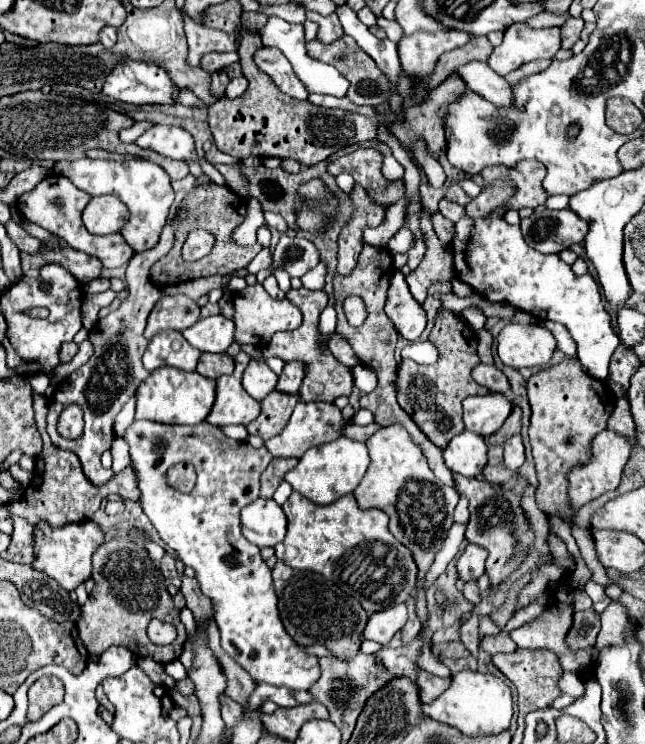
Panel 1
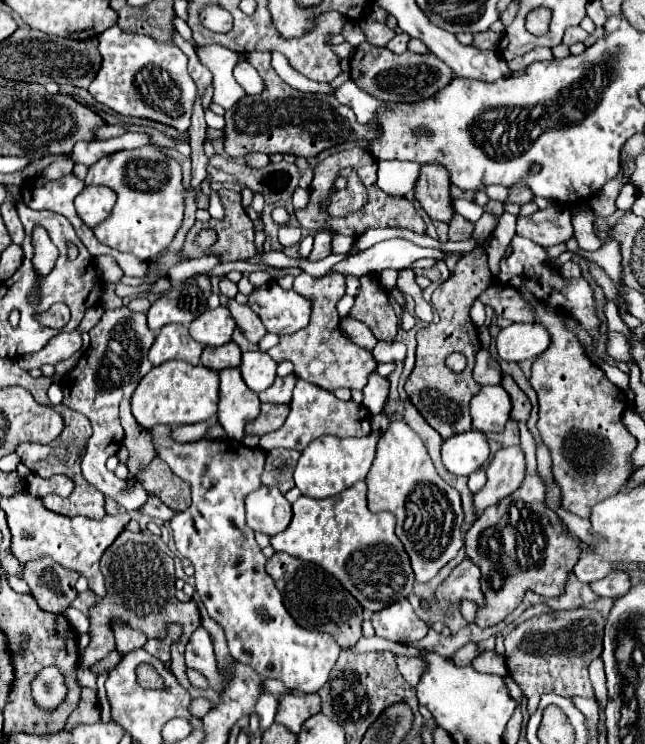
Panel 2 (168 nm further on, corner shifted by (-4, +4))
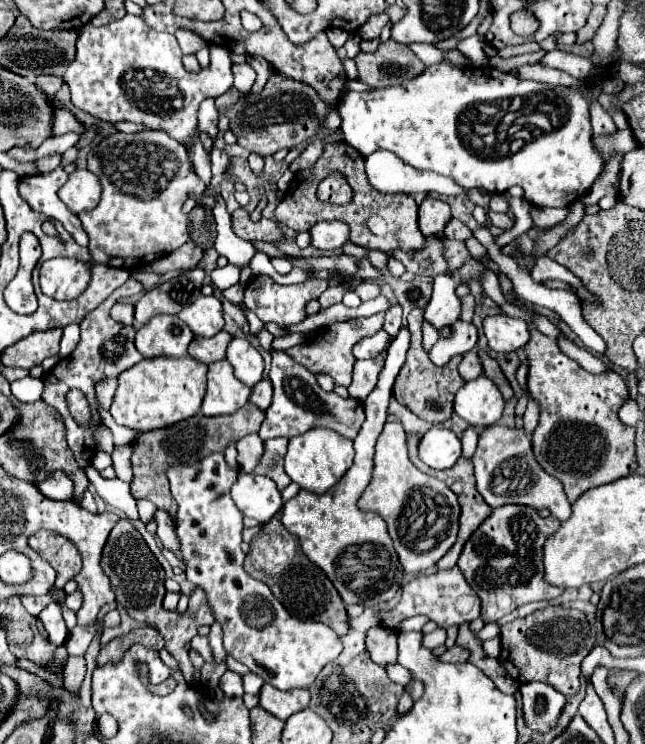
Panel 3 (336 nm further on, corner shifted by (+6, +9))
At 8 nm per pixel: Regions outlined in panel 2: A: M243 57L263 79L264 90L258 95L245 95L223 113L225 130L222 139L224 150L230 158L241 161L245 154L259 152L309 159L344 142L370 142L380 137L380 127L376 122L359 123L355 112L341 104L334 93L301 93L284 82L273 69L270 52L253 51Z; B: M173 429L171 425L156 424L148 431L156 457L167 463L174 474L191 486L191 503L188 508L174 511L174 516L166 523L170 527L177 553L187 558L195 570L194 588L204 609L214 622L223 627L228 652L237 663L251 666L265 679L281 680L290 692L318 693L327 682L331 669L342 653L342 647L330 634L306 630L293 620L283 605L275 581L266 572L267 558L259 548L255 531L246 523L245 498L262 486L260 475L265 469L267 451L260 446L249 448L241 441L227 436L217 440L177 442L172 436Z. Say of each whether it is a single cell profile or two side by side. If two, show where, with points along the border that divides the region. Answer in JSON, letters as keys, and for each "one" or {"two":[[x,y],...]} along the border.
{"A":"one","B":"one"}

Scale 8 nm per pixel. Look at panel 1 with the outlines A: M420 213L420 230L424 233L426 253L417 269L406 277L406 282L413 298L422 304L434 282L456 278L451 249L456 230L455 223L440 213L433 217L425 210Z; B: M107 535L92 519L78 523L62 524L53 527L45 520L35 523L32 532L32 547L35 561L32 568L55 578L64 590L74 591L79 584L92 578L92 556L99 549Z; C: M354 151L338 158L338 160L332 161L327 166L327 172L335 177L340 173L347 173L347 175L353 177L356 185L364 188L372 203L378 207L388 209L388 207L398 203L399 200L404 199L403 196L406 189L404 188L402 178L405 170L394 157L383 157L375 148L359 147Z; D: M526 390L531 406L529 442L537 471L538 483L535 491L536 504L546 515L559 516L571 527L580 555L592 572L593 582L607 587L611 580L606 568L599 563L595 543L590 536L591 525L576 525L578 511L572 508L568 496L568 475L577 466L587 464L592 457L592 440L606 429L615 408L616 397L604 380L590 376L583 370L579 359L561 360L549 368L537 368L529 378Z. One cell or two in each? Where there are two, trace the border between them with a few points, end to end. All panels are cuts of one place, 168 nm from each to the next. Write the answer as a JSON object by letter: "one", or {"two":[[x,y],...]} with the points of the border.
{"A":{"two":[[432,217],[431,225],[434,233],[443,243],[450,245]]},"B":"one","C":{"two":[[384,157],[380,165],[381,175],[388,182],[401,181]]},"D":"one"}

